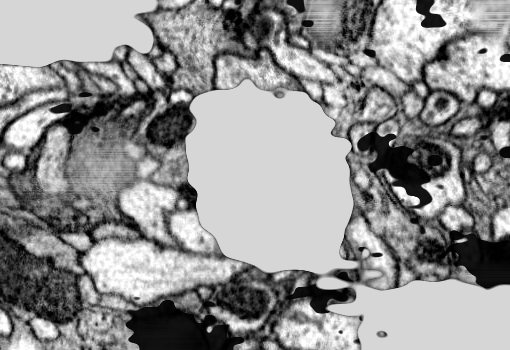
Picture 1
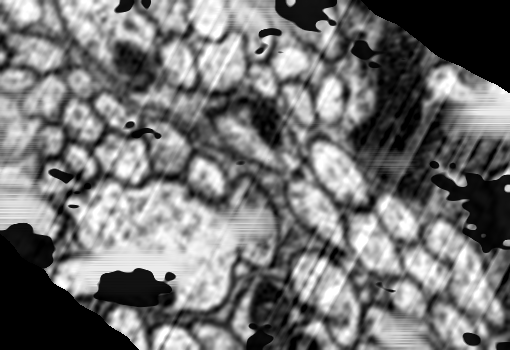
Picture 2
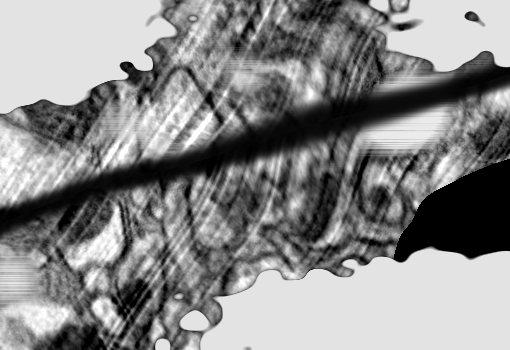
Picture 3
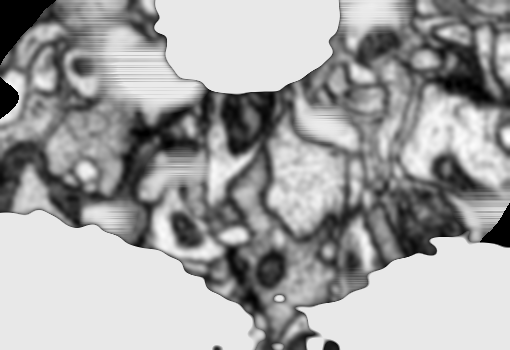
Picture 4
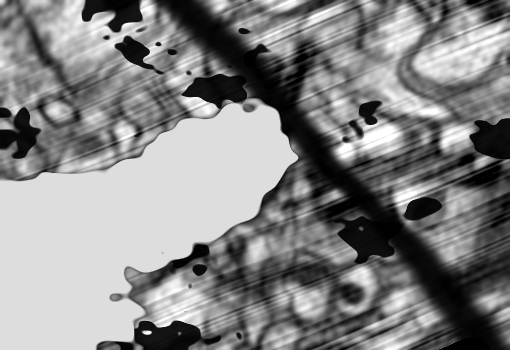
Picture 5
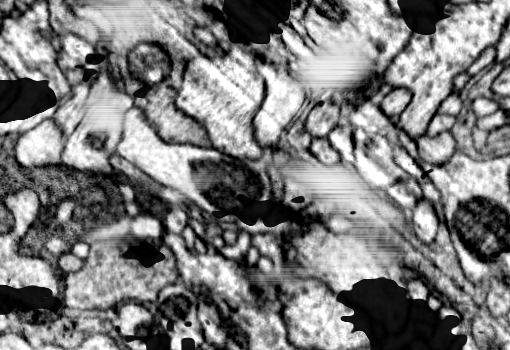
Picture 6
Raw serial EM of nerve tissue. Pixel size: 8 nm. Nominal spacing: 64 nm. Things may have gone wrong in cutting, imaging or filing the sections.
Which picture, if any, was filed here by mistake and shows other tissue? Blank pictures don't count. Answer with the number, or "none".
2

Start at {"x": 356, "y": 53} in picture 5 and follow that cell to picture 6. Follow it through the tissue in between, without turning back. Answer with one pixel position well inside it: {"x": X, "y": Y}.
{"x": 74, "y": 52}

